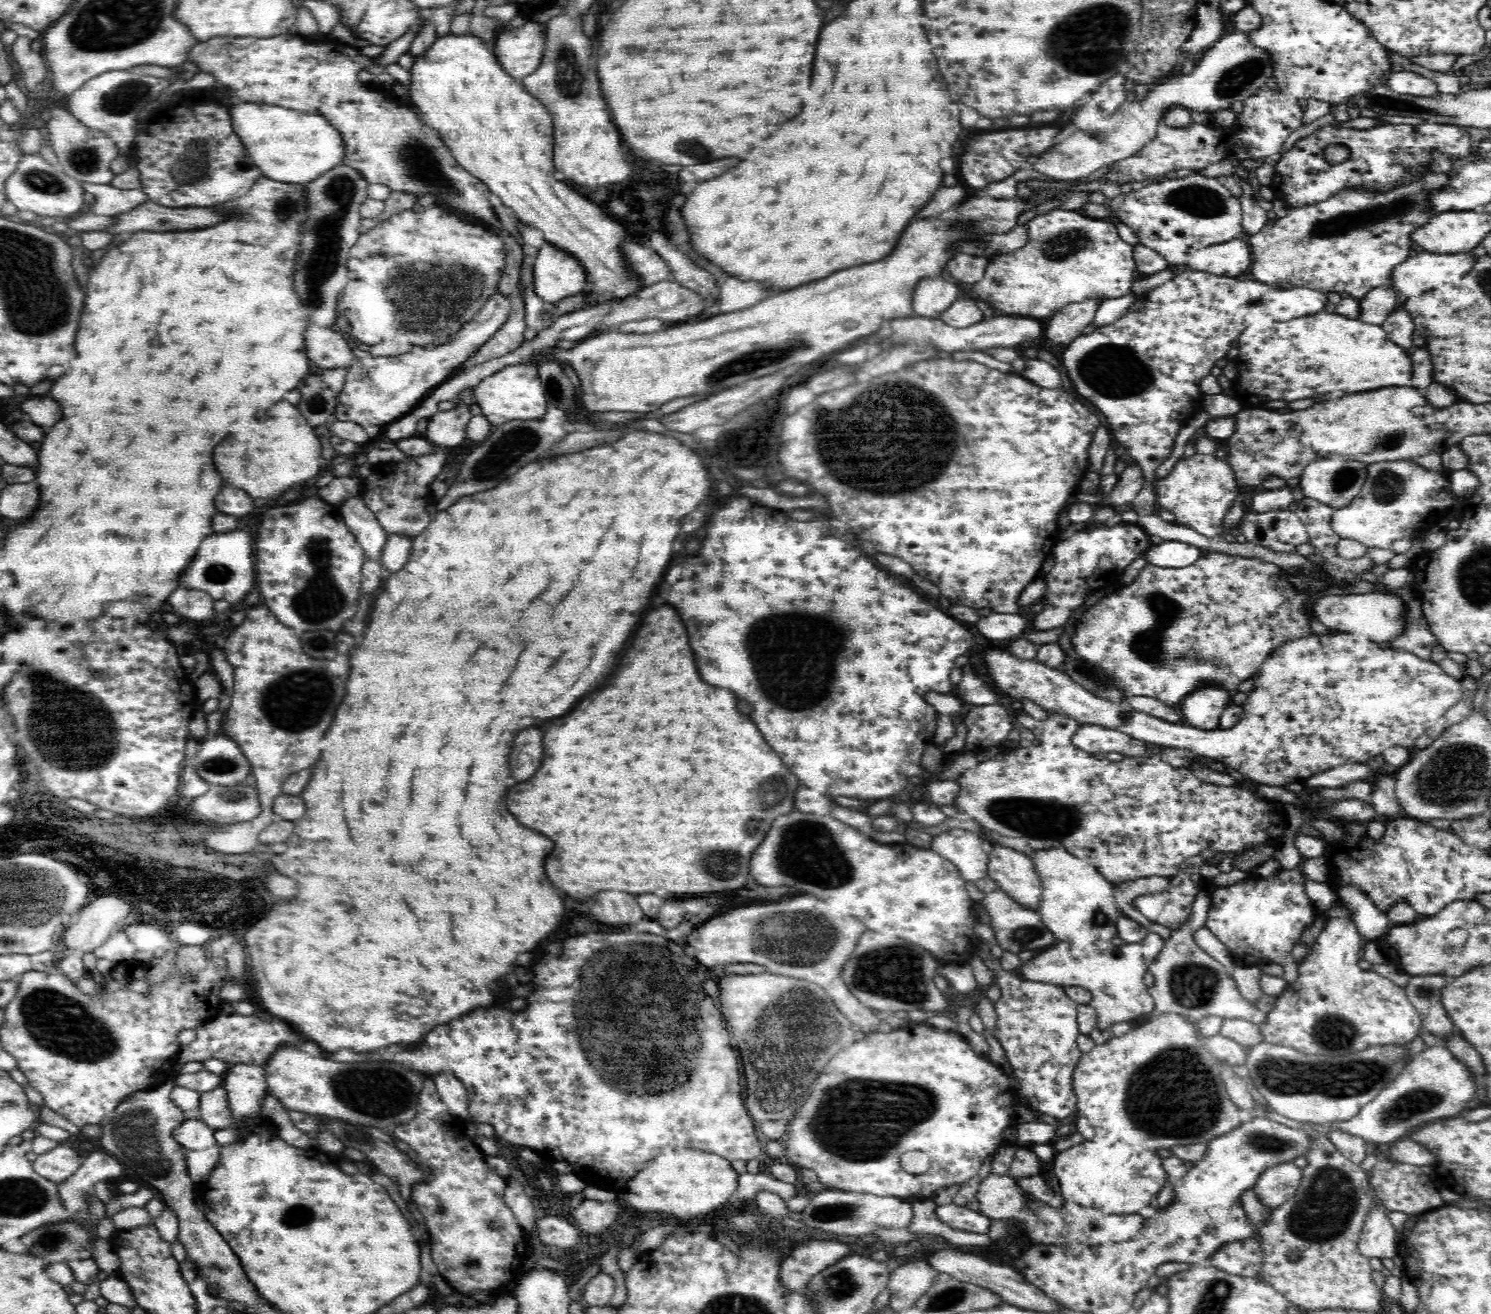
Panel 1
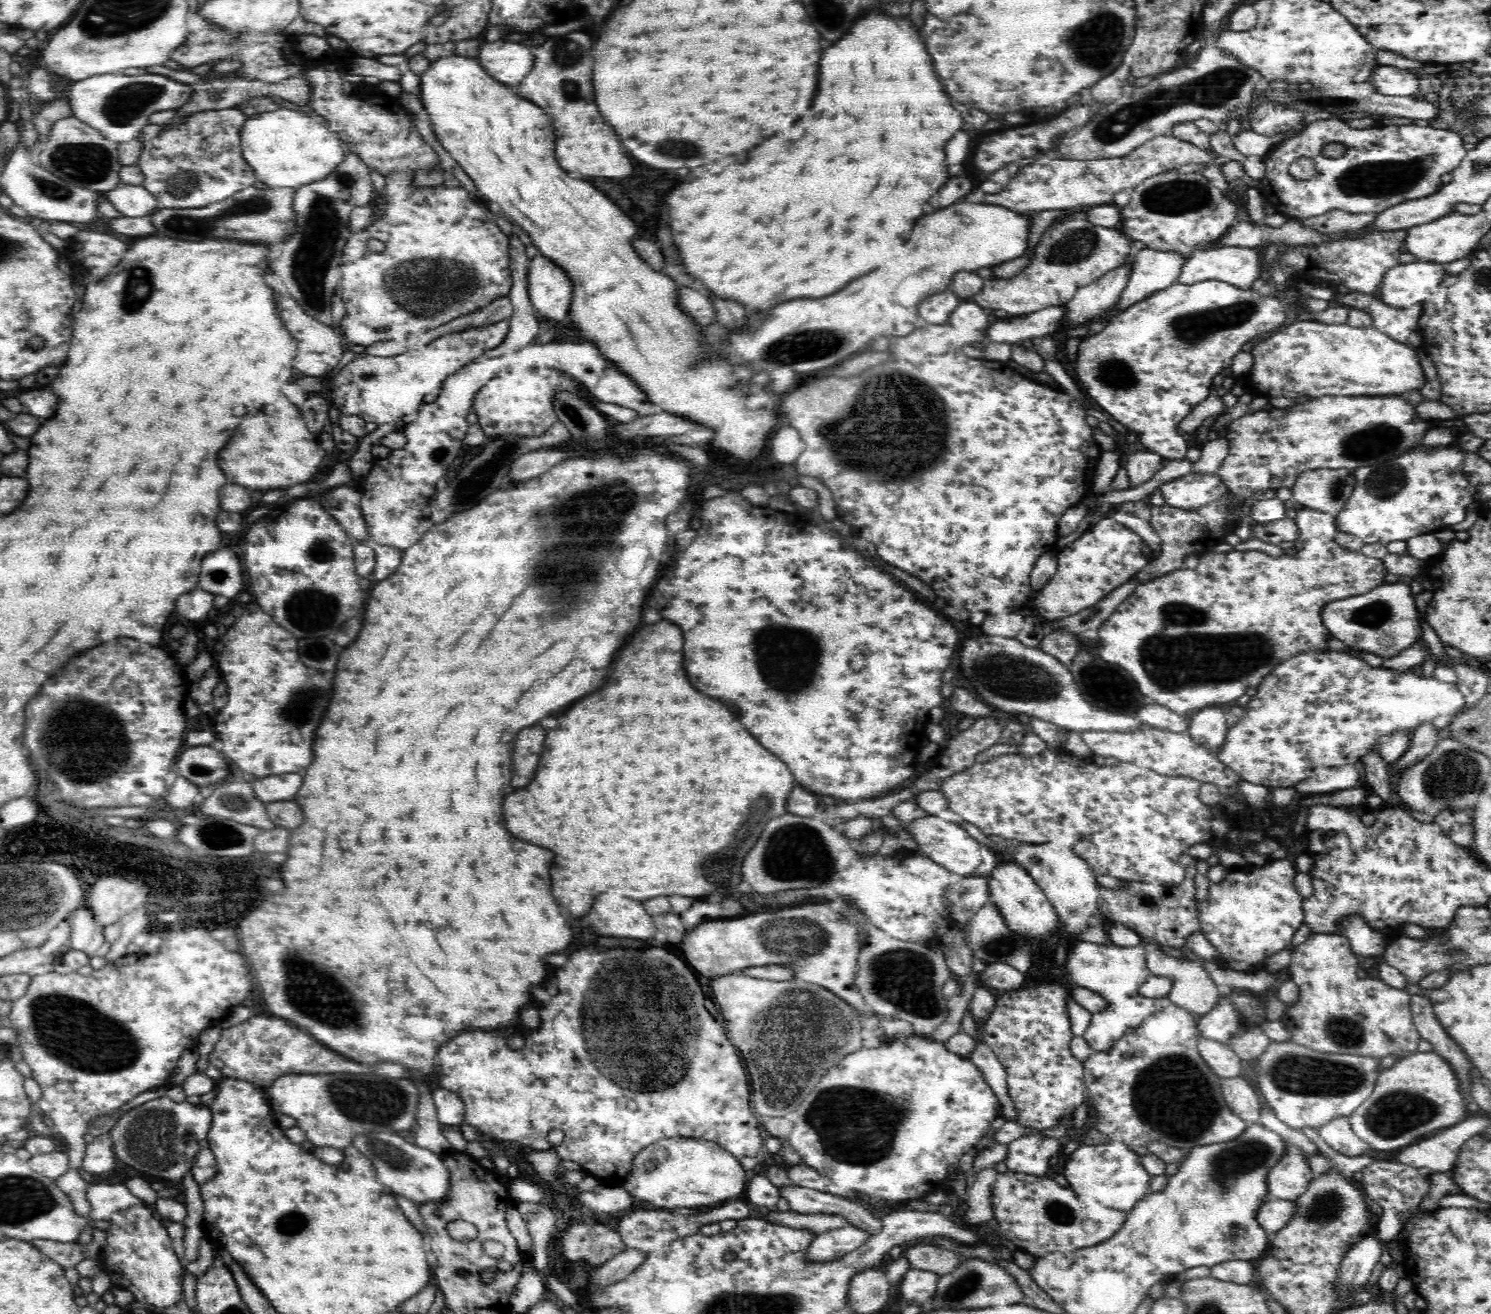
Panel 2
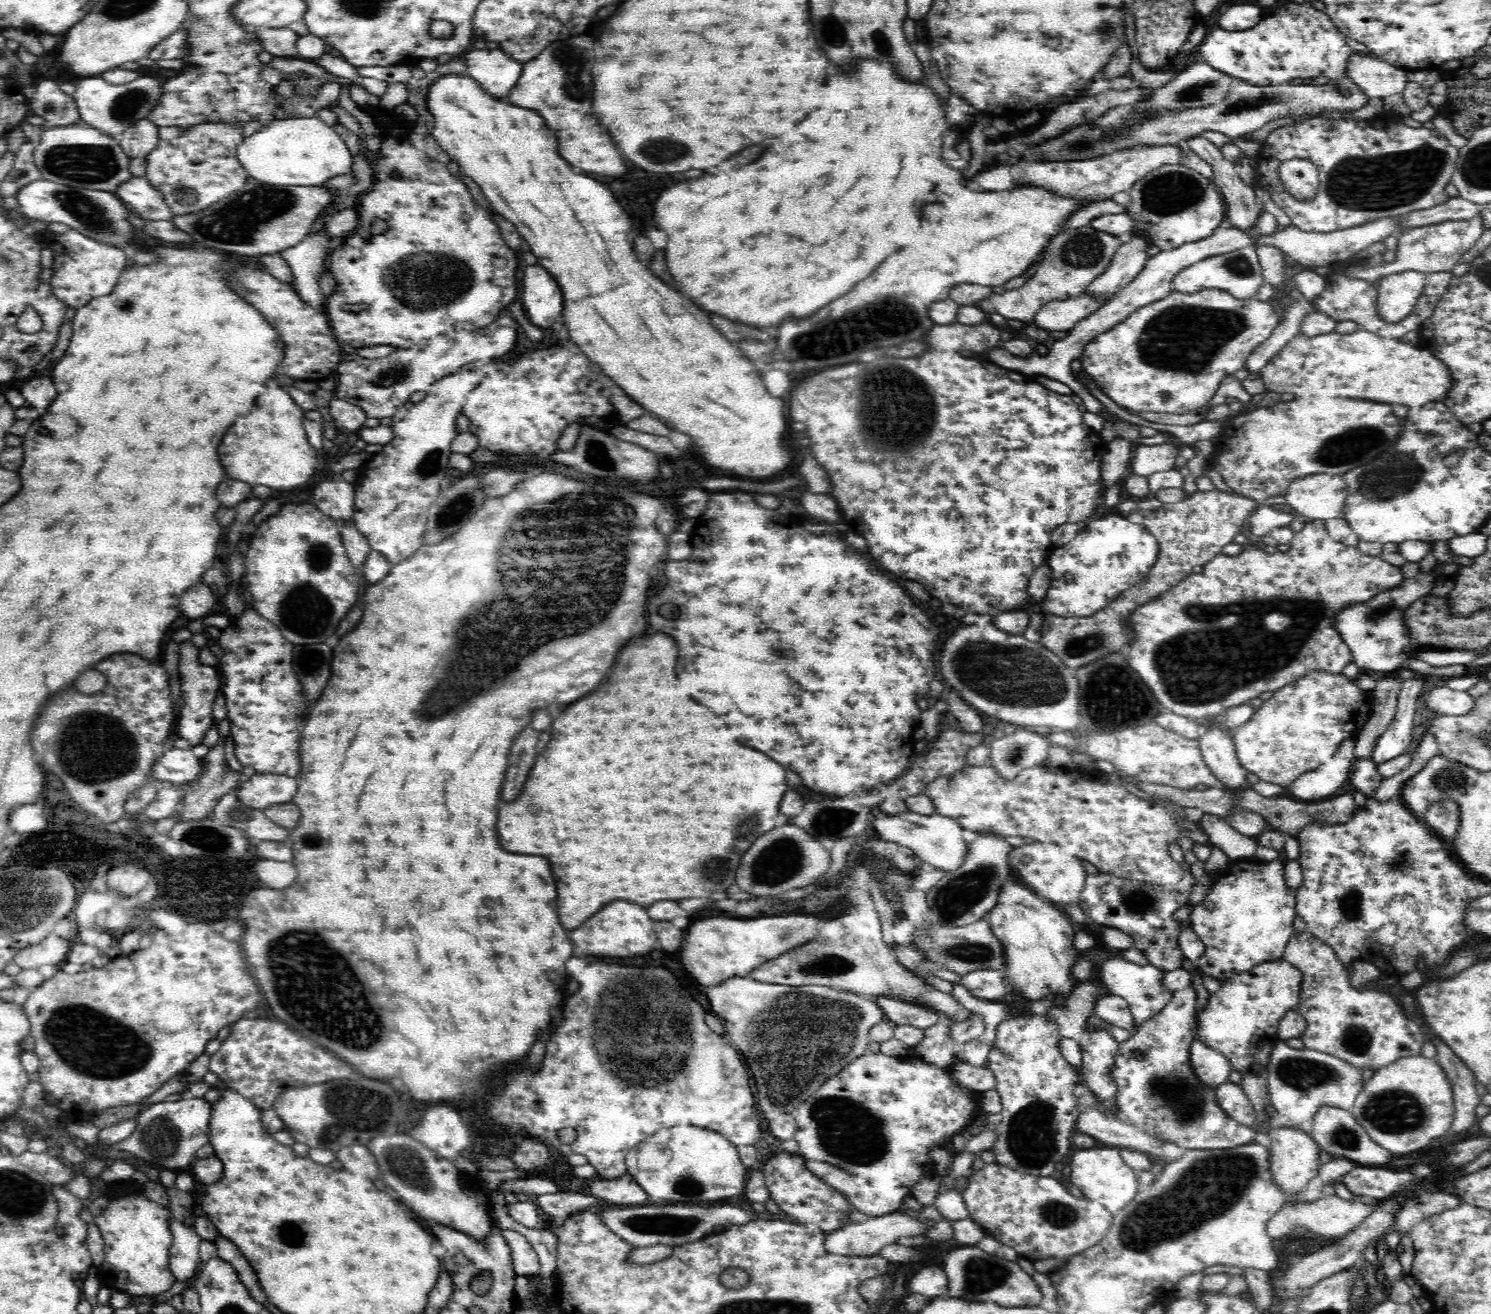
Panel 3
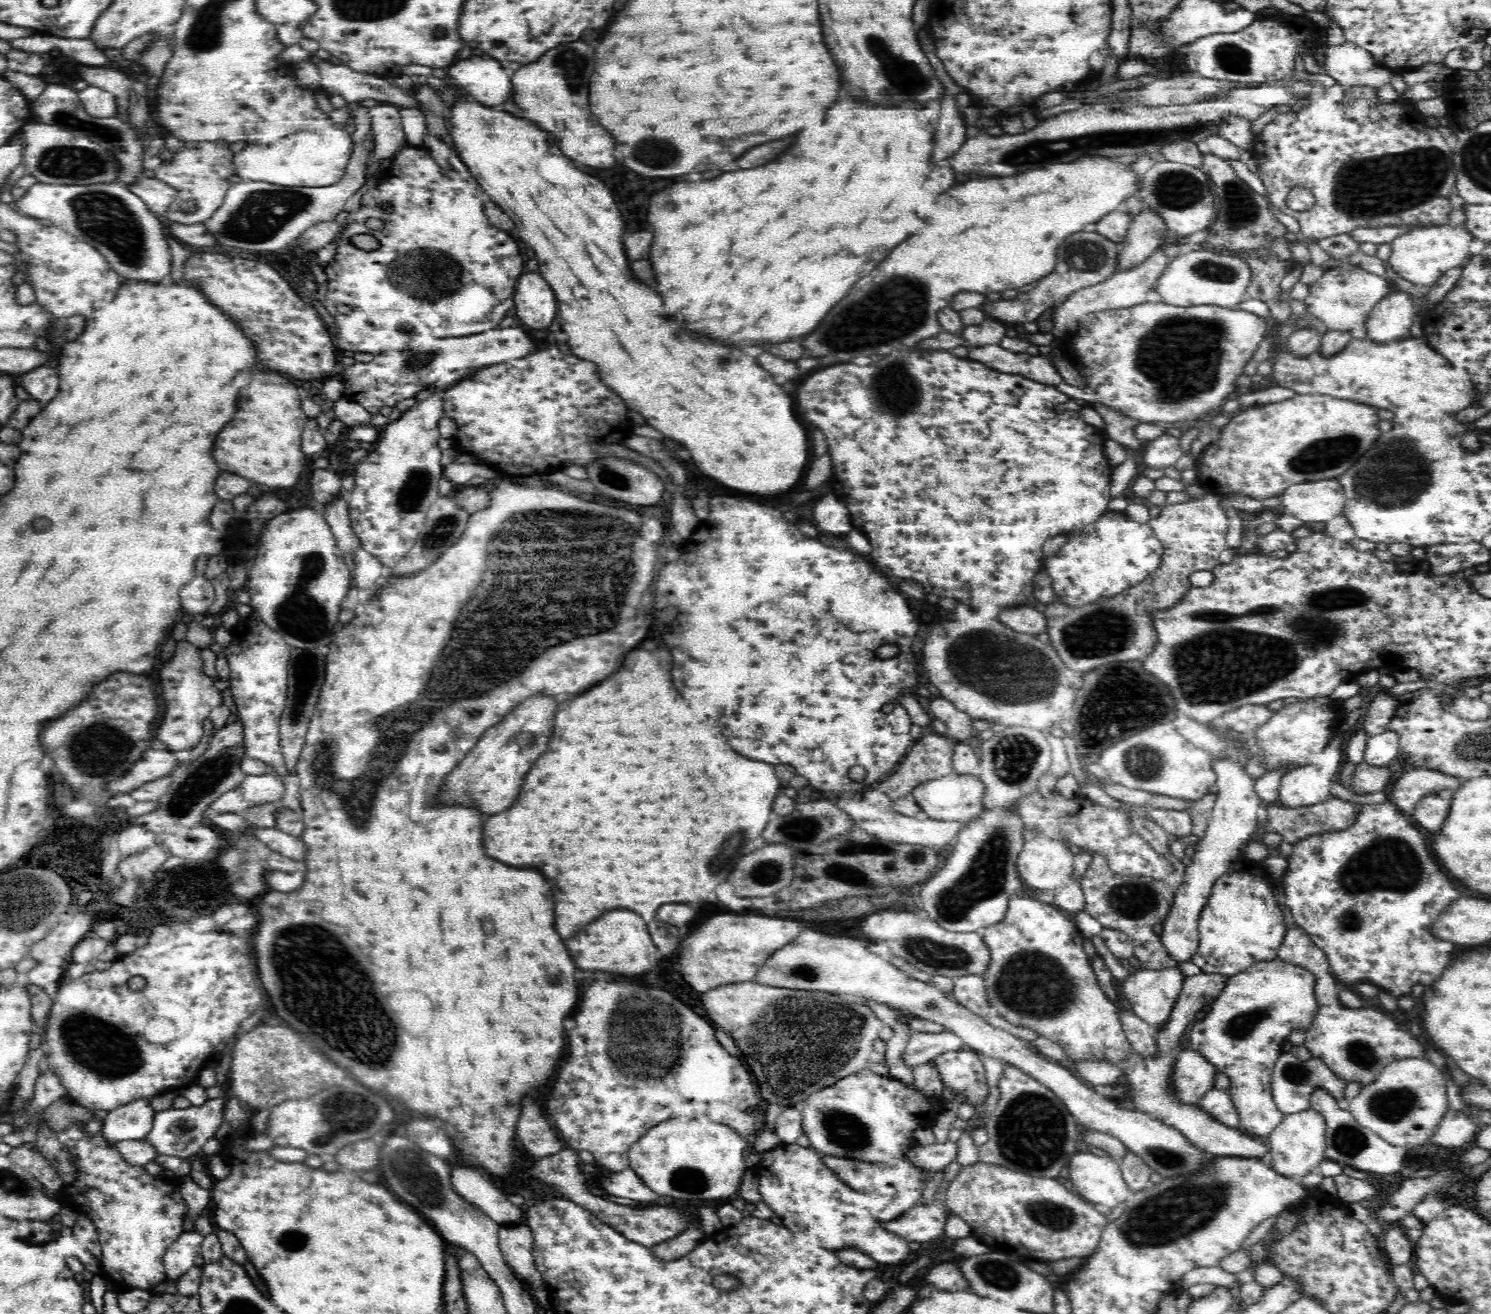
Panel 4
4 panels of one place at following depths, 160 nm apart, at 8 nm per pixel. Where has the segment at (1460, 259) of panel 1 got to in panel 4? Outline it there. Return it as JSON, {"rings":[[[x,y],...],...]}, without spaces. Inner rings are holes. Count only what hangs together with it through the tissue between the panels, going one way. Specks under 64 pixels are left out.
{"rings":[[[1394,290],[1374,305],[1365,322],[1366,338],[1376,343],[1398,340],[1414,324],[1414,302],[1404,290]]]}

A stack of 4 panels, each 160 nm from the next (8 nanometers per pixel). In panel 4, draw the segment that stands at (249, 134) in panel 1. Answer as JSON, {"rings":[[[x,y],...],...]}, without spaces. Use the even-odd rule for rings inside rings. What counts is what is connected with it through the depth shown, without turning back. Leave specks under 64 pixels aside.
{"rings":[[[330,124],[320,130],[301,130],[298,134],[287,134],[278,138],[274,146],[248,146],[234,155],[234,170],[242,180],[263,181],[282,186],[330,186],[346,174],[354,149],[350,134],[342,126]]]}

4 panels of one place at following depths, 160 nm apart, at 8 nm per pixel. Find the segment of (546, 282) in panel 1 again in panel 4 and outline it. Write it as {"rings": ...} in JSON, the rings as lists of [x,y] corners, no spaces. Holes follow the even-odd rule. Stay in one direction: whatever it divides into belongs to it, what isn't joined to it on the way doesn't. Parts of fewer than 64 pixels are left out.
{"rings":[[[526,272],[518,279],[514,292],[516,318],[530,328],[548,328],[556,316],[556,298],[546,280],[536,272]]]}

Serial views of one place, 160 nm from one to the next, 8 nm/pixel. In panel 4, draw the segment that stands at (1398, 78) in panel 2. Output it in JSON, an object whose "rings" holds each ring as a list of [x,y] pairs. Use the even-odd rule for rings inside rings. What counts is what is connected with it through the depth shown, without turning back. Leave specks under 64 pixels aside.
{"rings":[[[1346,41],[1340,46],[1327,46],[1325,70],[1322,72],[1336,79],[1344,88],[1370,86],[1380,88],[1392,82],[1395,70],[1376,61],[1368,51]]]}

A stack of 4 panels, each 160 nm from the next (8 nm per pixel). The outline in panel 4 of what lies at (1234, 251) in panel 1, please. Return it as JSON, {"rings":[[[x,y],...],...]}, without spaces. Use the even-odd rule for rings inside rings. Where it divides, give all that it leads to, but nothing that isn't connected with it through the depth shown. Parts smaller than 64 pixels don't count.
{"rings":[[[1187,243],[1184,250],[1162,271],[1153,289],[1164,303],[1174,306],[1218,305],[1234,308],[1244,302],[1250,278],[1252,271],[1244,257],[1234,253],[1212,253]]]}

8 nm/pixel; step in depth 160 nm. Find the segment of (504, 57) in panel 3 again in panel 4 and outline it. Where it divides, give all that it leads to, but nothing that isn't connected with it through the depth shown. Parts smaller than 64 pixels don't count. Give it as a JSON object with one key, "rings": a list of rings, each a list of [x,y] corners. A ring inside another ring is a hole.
{"rings":[[[470,56],[468,59],[452,64],[446,70],[446,78],[460,84],[466,96],[474,100],[496,106],[510,100],[512,79],[509,70],[502,68],[502,64],[490,56]]]}

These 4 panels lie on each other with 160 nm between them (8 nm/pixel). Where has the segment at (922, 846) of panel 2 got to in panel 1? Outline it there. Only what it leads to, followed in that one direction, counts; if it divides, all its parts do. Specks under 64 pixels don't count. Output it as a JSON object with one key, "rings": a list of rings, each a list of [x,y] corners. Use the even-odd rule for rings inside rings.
{"rings":[[[953,828],[934,836],[931,848],[954,863],[967,882],[977,881],[989,877],[989,855],[982,850],[982,841],[977,833]]]}

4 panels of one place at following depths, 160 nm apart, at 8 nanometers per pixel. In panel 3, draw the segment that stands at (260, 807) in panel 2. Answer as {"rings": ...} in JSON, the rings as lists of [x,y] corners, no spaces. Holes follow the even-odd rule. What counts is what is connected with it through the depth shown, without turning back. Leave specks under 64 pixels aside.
{"rings":[[[236,785],[224,793],[213,806],[211,815],[222,819],[228,826],[240,829],[248,837],[290,842],[290,829],[272,822],[263,810],[244,805],[238,798],[239,788],[240,785]]]}

